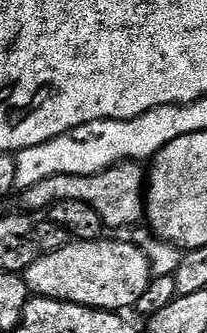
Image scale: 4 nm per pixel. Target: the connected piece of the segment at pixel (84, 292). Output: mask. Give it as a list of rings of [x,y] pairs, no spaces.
[[[81,239],[66,243],[61,249],[40,254],[22,272],[32,296],[60,299],[93,307],[96,311],[126,312],[126,307],[139,303],[151,287],[151,263],[139,247],[119,239]]]

